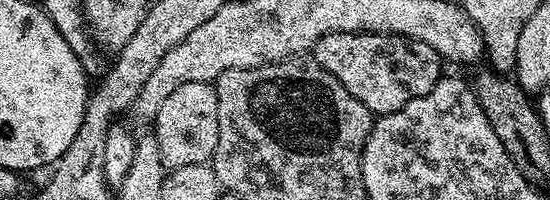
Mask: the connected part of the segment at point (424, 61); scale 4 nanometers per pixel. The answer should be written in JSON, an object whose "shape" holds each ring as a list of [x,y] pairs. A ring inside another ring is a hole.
{"shape":[[[373,31],[330,33],[316,43],[310,55],[326,73],[338,77],[348,92],[376,117],[400,111],[410,101],[430,93],[442,77],[438,52],[422,41],[401,35],[376,35]]]}

